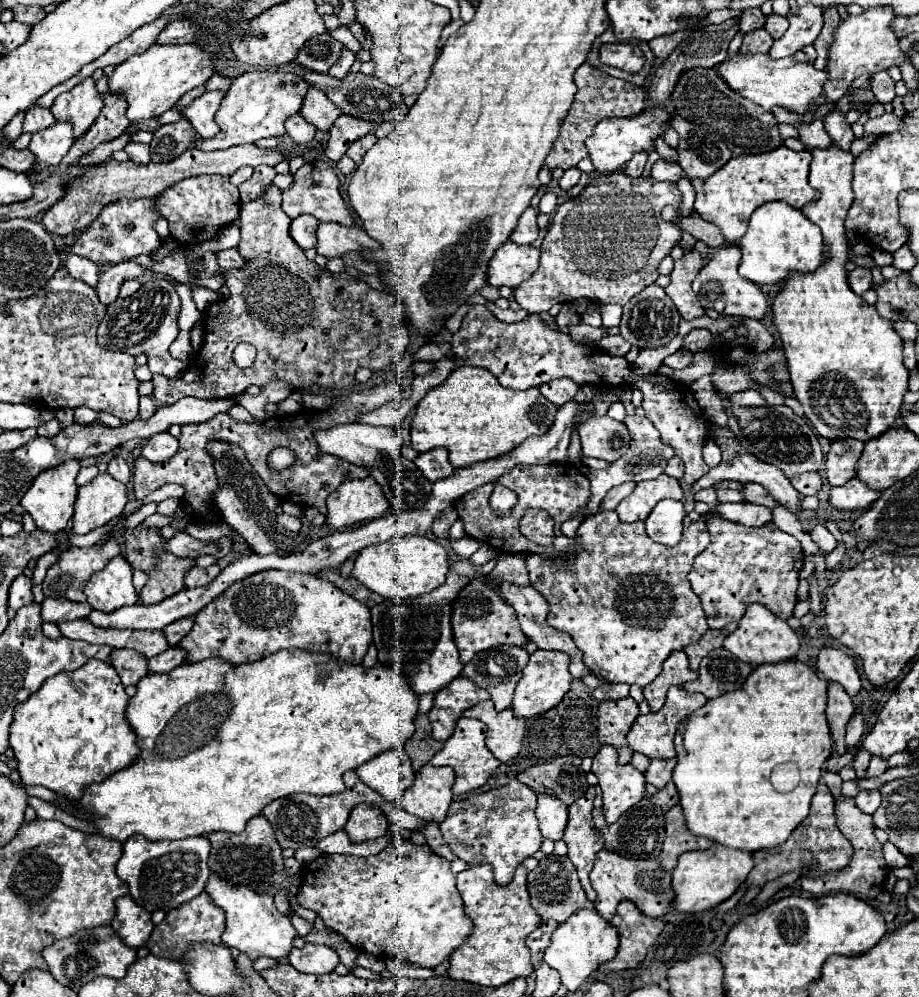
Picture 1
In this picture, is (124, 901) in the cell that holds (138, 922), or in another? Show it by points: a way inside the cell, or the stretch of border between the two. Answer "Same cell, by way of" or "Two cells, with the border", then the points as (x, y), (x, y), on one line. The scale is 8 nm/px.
Same cell, by way of (135, 924)

